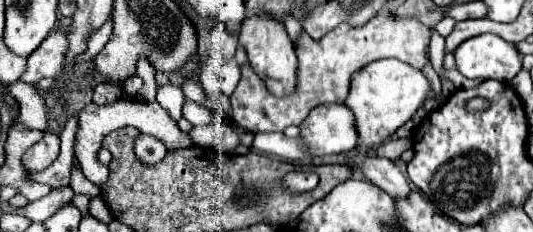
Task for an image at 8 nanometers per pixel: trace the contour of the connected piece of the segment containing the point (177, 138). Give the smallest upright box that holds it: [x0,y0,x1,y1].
[74,100,194,186]

